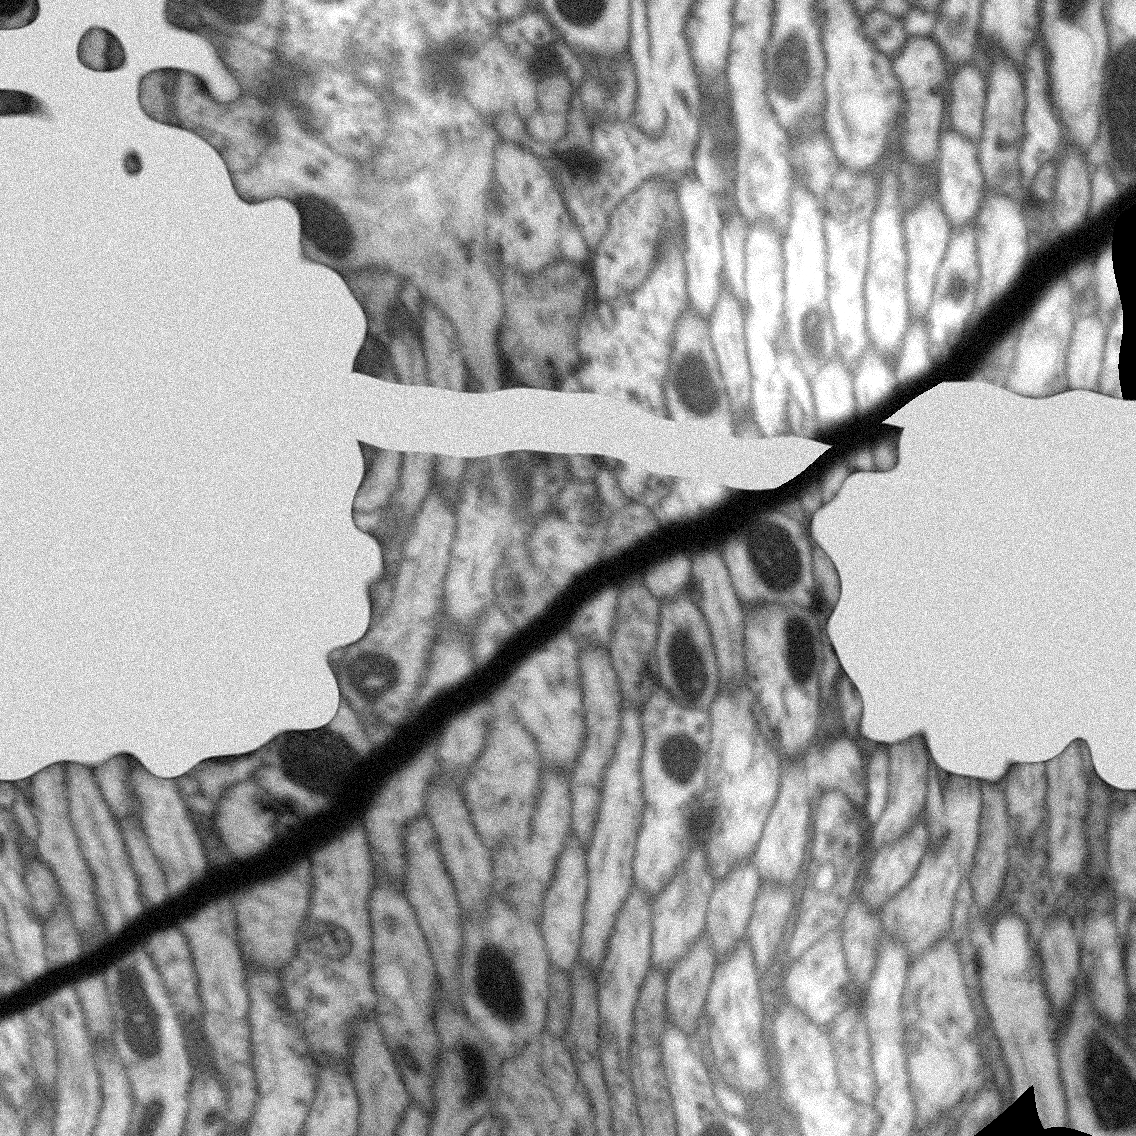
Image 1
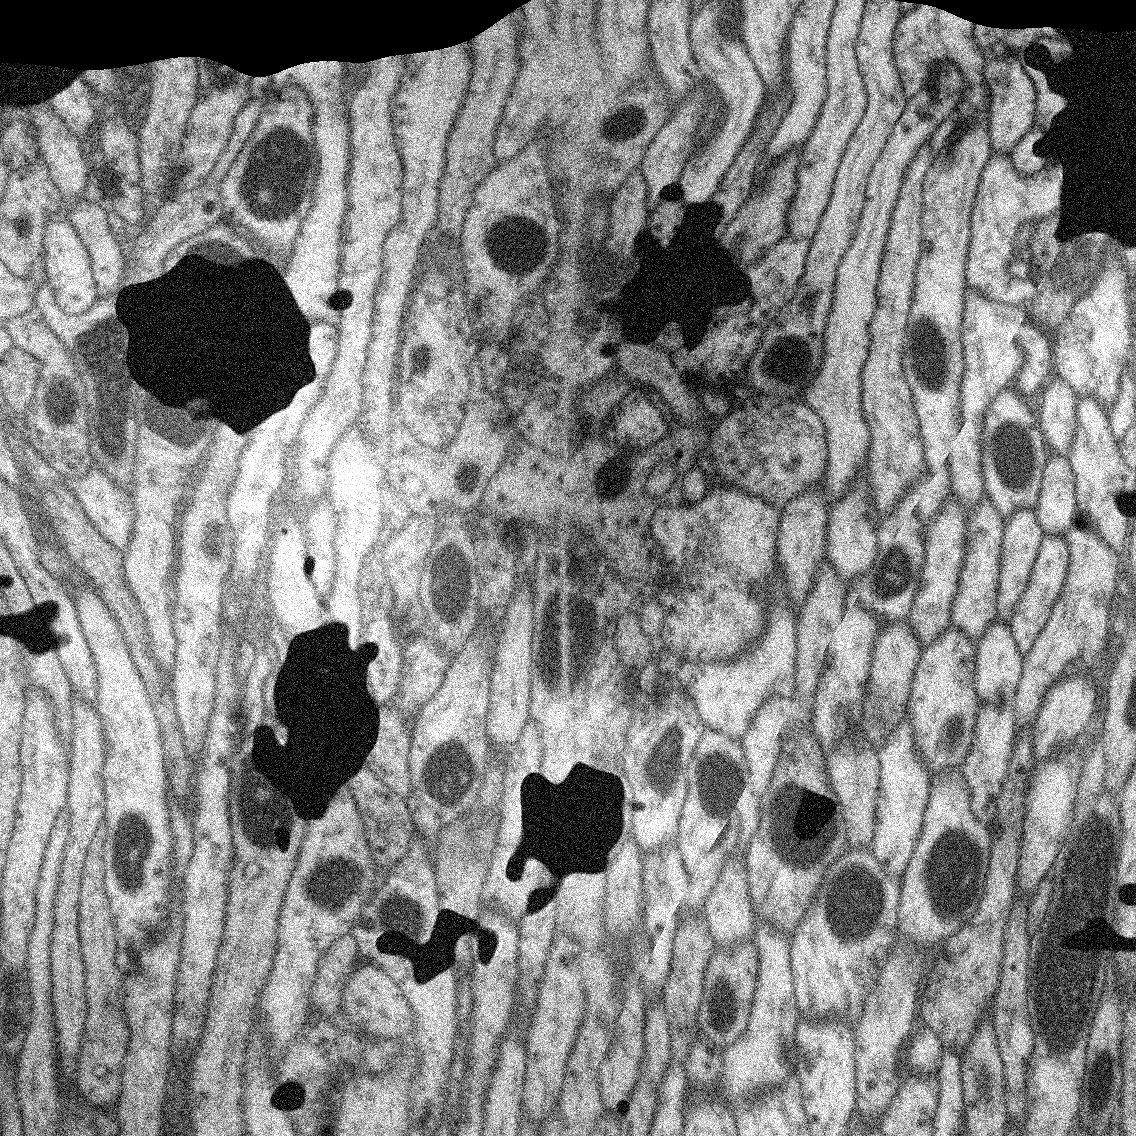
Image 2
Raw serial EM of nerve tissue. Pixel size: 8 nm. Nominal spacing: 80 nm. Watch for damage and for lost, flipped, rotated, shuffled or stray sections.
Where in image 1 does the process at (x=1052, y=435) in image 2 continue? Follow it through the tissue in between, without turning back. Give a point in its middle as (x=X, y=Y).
(x=968, y=84)

